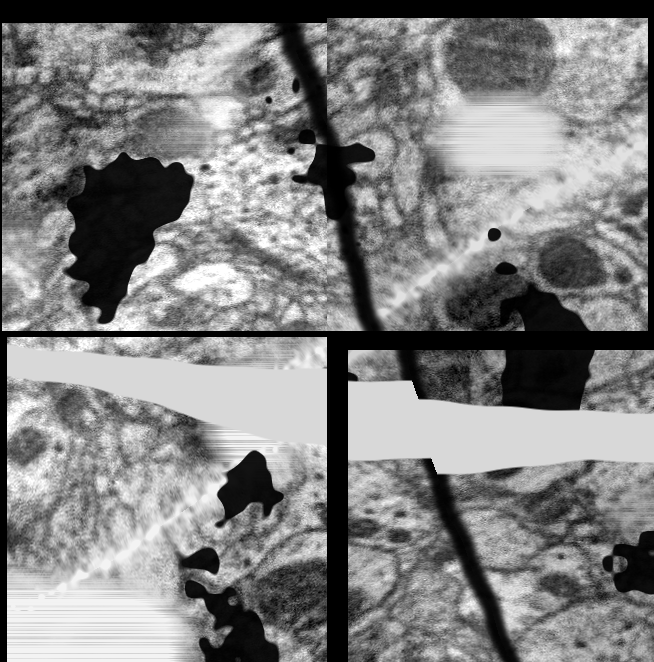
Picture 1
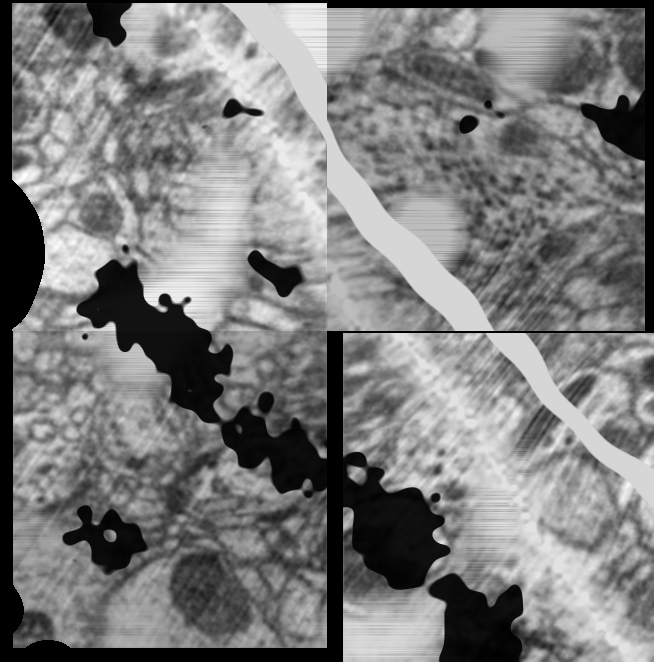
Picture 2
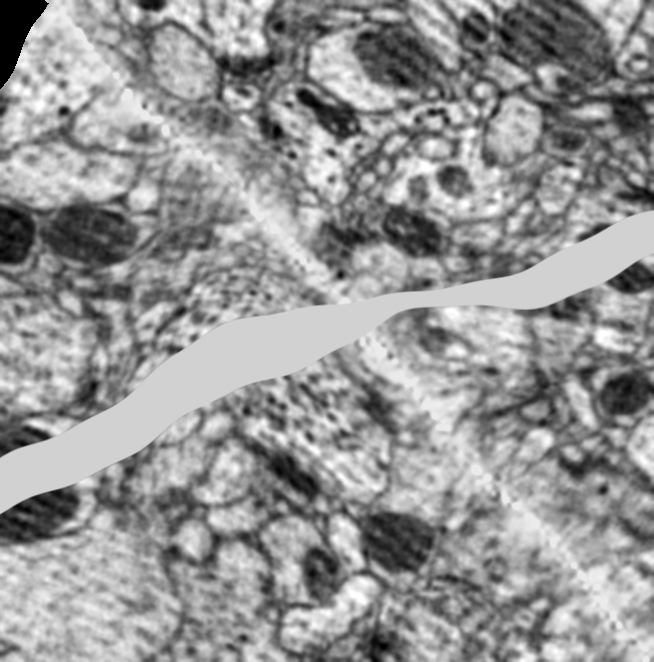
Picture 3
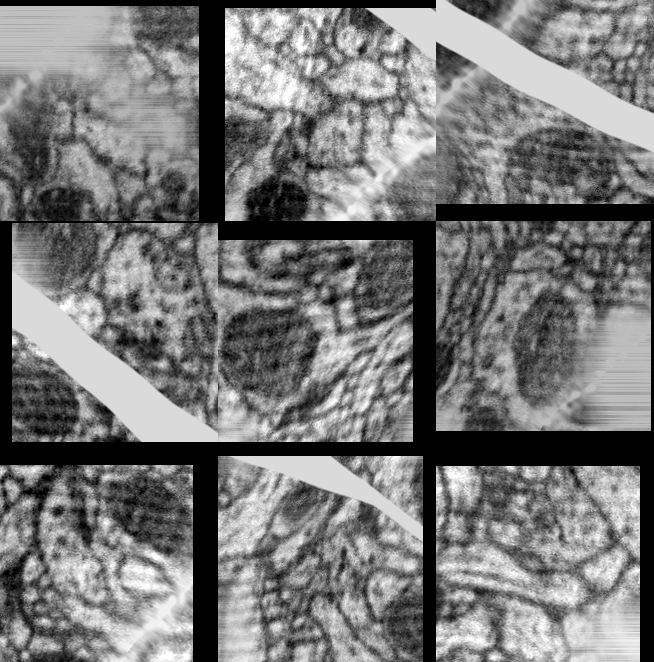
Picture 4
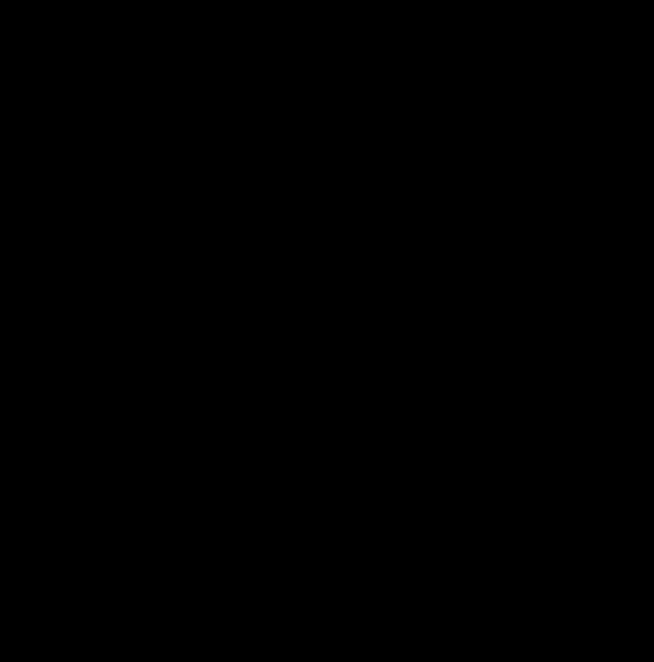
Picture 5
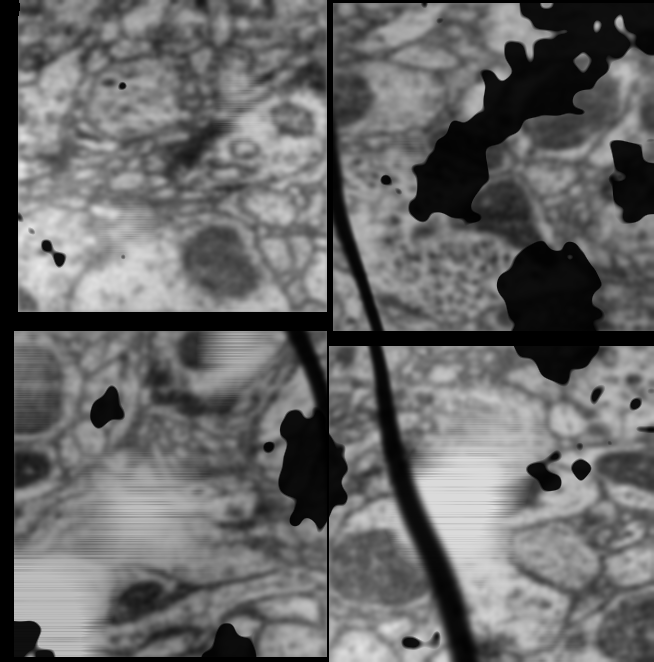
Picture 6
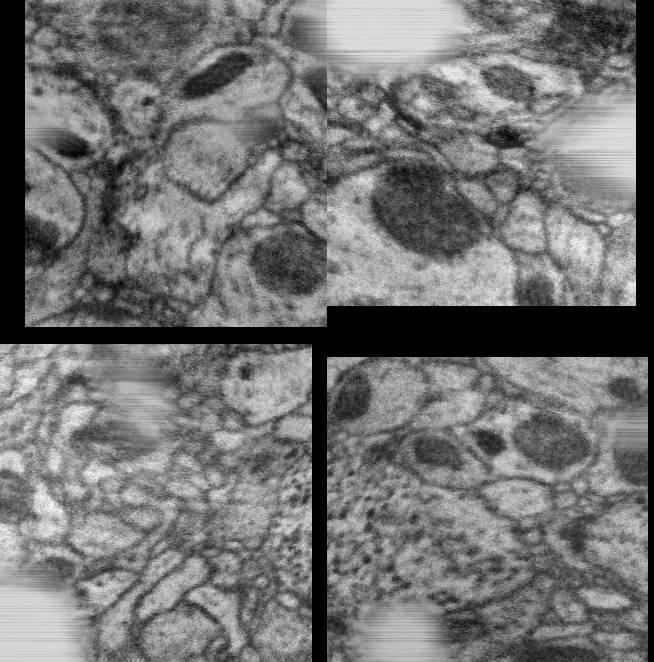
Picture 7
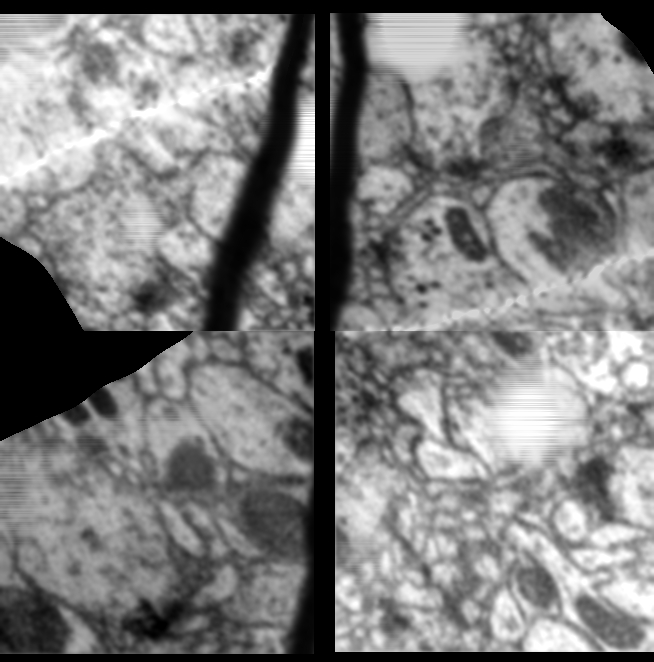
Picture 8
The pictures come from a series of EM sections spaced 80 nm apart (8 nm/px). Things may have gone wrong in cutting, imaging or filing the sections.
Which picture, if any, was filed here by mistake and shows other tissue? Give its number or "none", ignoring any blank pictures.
4

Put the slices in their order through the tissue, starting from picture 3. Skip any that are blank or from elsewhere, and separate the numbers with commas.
3, 1, 8, 7, 2, 6

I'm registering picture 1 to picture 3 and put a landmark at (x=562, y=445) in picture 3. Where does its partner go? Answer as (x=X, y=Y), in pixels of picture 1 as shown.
(x=23, y=247)

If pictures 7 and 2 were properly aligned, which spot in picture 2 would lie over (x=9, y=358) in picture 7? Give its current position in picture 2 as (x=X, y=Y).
(x=58, y=95)

